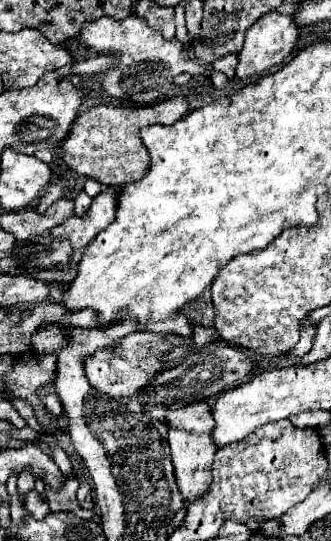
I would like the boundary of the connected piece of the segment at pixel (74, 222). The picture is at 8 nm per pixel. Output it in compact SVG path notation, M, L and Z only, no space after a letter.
M105 186L101 194L93 198L93 204L83 218L71 216L59 228L51 230L53 236L69 238L73 244L73 250L85 248L103 228L107 228L115 220L117 198L119 198L119 188Z

